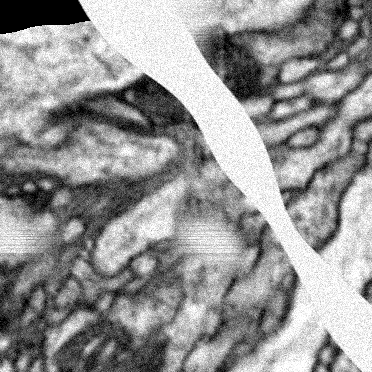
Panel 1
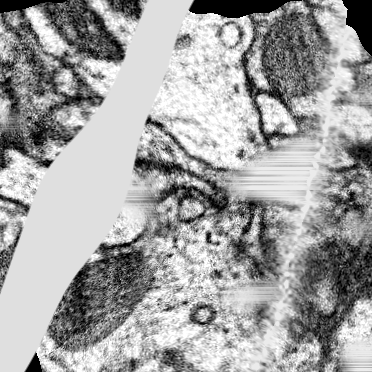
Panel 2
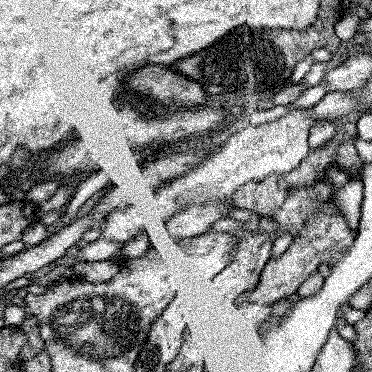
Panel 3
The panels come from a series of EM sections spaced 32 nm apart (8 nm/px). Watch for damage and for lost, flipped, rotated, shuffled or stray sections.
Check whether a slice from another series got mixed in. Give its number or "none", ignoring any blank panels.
2

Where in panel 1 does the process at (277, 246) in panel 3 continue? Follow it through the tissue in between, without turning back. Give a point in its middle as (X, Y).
(248, 258)

